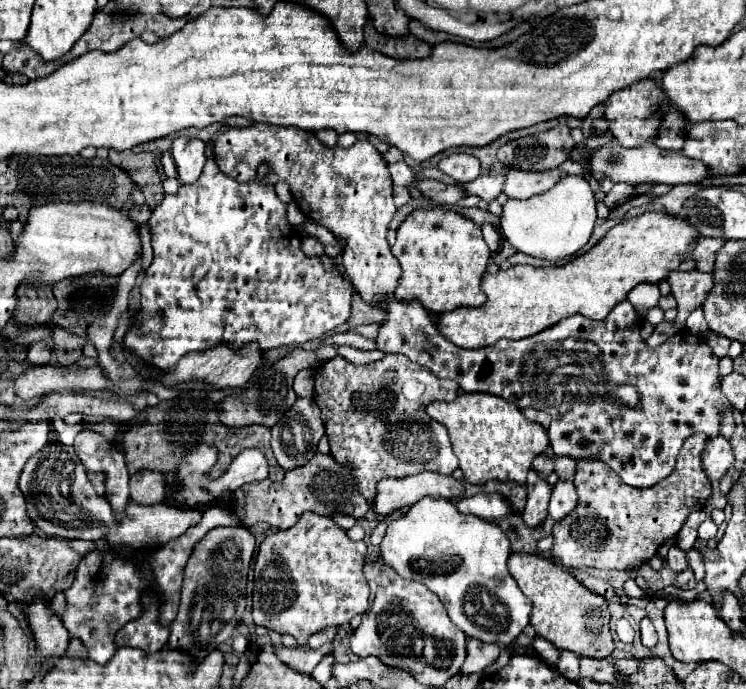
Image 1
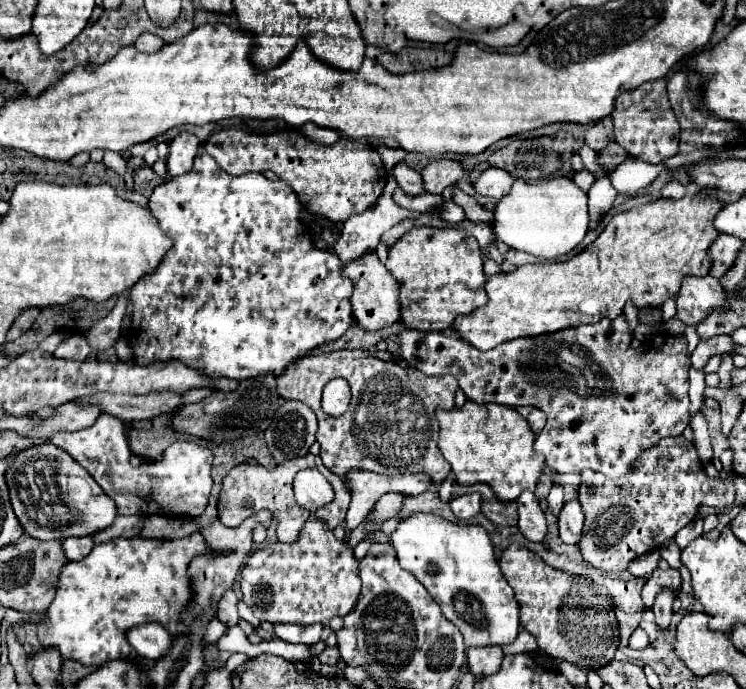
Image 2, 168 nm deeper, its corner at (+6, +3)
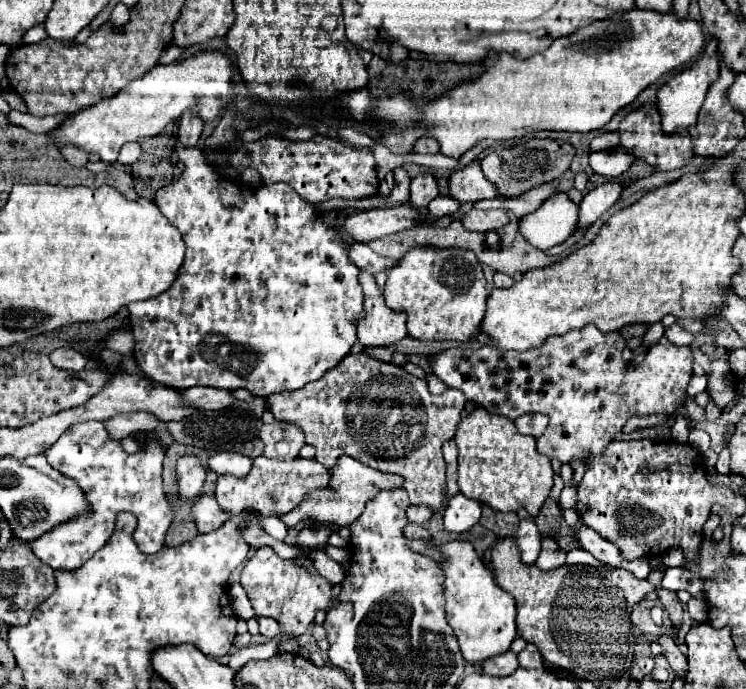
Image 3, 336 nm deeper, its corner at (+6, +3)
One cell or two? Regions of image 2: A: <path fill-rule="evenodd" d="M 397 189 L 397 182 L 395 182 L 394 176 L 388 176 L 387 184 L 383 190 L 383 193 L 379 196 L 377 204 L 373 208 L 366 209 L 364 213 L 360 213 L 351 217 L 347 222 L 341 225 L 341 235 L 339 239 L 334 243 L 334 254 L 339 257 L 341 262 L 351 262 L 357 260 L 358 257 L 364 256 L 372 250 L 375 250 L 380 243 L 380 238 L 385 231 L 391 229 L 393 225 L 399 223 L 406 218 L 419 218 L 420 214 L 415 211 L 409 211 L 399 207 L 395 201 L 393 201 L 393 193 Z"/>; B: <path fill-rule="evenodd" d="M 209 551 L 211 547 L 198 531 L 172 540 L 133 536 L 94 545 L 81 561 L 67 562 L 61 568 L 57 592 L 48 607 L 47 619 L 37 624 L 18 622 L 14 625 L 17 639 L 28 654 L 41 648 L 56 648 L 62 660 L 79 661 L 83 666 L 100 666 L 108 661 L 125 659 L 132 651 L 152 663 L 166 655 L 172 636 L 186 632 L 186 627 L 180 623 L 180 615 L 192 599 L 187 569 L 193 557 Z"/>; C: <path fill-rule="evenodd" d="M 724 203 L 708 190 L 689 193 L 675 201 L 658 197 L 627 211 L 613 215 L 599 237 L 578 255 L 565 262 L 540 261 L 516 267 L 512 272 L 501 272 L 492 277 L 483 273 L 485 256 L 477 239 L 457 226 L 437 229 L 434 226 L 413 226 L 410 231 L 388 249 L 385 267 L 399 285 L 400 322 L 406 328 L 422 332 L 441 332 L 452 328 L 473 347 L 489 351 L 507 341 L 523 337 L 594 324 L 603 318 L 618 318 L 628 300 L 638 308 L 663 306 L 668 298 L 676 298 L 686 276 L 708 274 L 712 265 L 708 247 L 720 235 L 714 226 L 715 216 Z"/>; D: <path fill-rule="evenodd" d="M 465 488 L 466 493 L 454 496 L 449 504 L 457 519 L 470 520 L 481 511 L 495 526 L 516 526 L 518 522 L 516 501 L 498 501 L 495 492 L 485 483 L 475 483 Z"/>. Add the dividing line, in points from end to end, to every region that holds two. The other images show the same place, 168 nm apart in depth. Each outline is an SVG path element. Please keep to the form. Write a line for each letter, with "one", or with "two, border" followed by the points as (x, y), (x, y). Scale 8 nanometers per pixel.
A: one
B: two, border (172, 635), (154, 621), (137, 624), (125, 632), (125, 640), (132, 650)
C: two, border (486, 277), (484, 289), (487, 302), (471, 312), (460, 314), (454, 320), (452, 328)
D: two, border (466, 493), (477, 491), (480, 494), (481, 510)

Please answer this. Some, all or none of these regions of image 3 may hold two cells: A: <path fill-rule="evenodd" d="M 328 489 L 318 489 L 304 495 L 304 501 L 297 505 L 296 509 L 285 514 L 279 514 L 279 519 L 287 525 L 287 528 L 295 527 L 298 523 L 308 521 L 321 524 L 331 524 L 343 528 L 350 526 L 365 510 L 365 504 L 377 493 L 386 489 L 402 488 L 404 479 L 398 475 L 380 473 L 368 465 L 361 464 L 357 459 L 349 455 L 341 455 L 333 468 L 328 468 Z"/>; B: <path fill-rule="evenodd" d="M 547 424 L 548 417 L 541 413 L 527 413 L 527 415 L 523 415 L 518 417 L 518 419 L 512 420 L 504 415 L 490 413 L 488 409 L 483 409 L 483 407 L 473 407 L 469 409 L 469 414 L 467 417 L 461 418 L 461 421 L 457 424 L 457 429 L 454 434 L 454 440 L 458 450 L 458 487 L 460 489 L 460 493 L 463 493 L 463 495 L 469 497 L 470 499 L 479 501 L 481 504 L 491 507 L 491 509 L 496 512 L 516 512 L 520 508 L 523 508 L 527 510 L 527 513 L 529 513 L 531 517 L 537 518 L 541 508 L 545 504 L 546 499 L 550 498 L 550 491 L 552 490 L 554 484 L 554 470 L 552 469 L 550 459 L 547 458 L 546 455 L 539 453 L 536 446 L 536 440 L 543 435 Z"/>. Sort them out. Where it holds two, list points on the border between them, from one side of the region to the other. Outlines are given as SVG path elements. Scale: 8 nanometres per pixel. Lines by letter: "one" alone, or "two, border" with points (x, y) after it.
A: one
B: two, border (514, 420), (514, 426), (521, 433), (532, 436), (535, 440)

